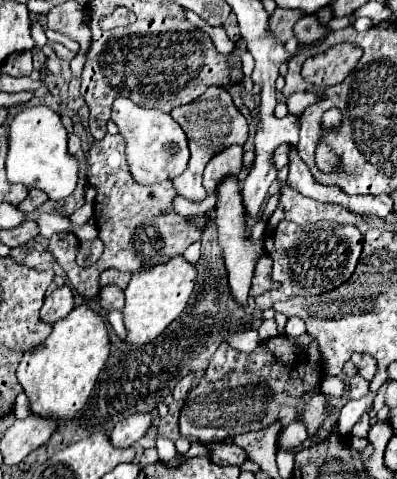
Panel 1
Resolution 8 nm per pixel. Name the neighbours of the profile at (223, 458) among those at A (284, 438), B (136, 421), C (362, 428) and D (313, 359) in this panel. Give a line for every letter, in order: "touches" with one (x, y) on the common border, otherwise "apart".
A: apart
B: apart
C: apart
D: touches (218, 441)

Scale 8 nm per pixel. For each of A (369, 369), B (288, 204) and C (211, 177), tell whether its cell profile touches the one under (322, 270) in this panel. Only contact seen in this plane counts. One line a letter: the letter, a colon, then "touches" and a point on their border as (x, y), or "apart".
A: apart
B: touches (311, 224)
C: apart

